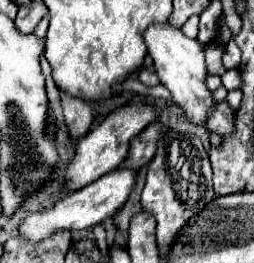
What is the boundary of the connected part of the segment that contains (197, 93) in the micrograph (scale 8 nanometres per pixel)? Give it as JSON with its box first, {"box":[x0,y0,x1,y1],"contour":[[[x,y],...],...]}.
{"box":[143,22,215,126],"contour":[[[169,22],[151,24],[143,32],[143,40],[147,44],[147,54],[153,58],[153,66],[155,66],[155,72],[157,72],[161,84],[171,90],[173,100],[183,108],[189,122],[205,126],[207,114],[215,106],[215,100],[211,98],[211,92],[205,86],[207,70],[205,70],[203,46],[197,40],[187,38],[181,32],[181,28],[169,24]]]}

